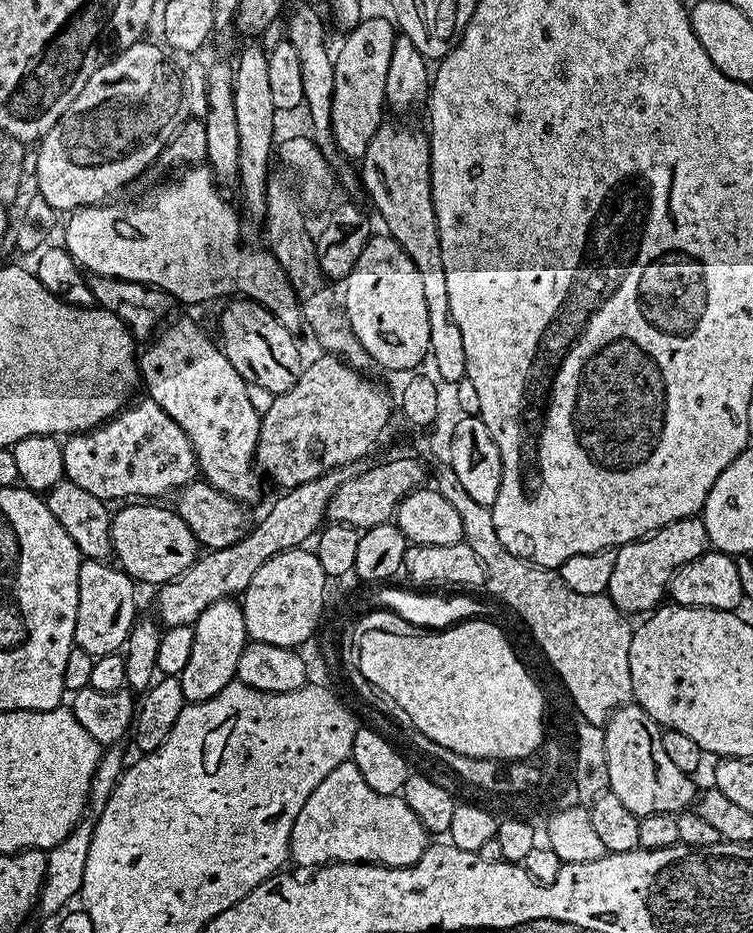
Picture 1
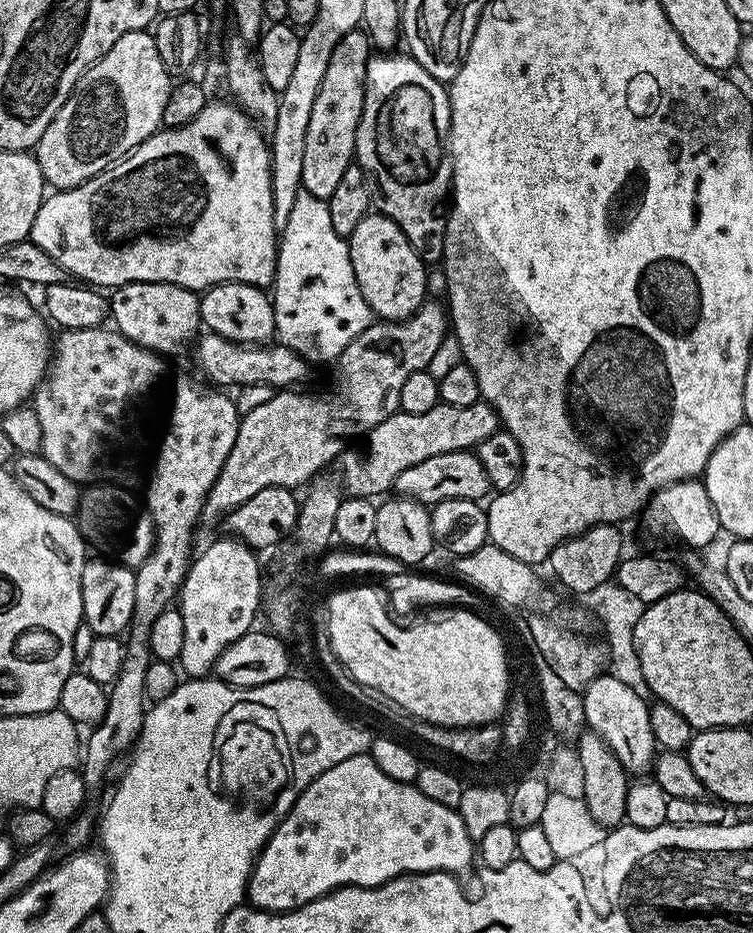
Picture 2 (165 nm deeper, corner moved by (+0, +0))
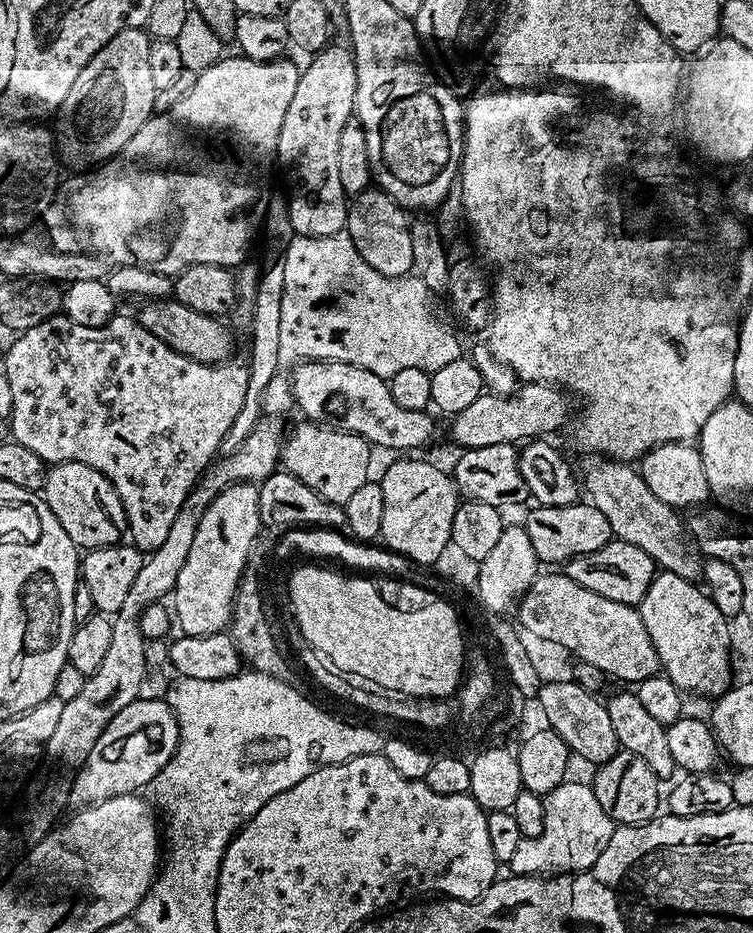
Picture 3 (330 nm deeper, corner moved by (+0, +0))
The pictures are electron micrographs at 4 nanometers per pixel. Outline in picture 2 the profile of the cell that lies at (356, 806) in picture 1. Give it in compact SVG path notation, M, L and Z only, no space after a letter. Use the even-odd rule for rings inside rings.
M371 754L346 758L346 762L338 762L338 766L330 766L326 774L314 778L310 786L301 792L299 798L294 802L294 806L282 818L282 822L272 832L272 836L264 843L264 849L256 857L255 864L252 865L252 876L248 879L248 890L246 900L253 908L260 909L261 912L292 912L296 908L306 906L318 898L325 896L327 892L333 892L336 888L349 888L358 886L359 888L377 888L379 884L390 882L399 876L406 876L413 872L451 872L461 874L468 867L474 864L474 841L471 834L466 830L462 822L459 811L450 806L442 806L442 802L433 802L431 798L426 798L422 790L416 788L415 783L403 784L390 774L382 774L374 762Z

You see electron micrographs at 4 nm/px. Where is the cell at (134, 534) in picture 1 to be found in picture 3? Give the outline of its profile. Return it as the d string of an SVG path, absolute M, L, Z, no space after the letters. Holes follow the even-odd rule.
M82 462L51 465L44 477L42 499L50 506L54 518L62 522L62 530L70 534L77 549L109 548L125 539L128 519L122 498L118 498L114 486L101 472Z

